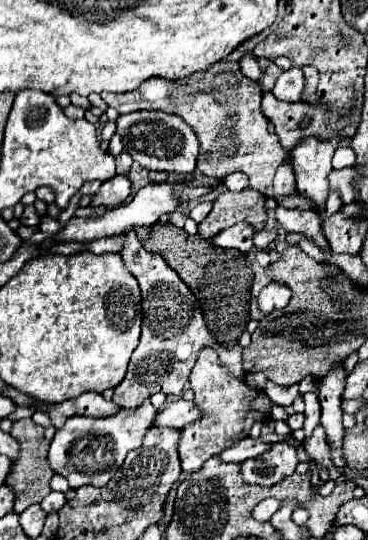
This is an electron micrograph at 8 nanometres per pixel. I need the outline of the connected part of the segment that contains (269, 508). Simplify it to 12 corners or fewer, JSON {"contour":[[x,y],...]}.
{"contour":[[265,499],[251,511],[257,521],[269,519],[279,501]]}

